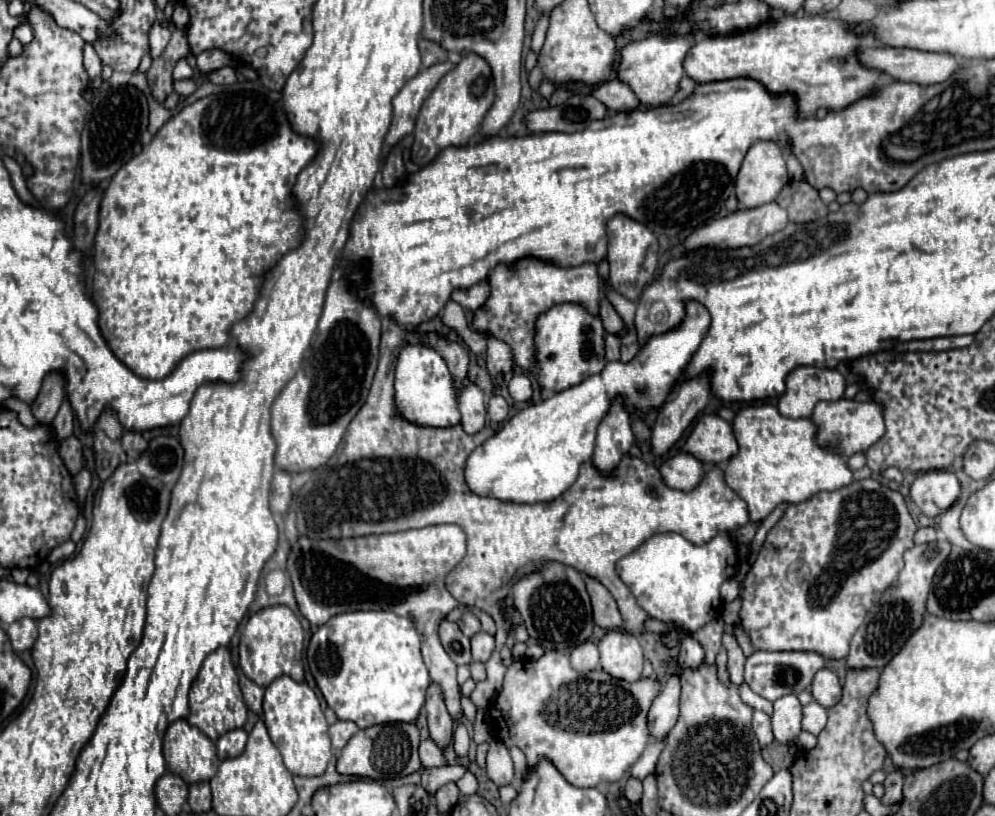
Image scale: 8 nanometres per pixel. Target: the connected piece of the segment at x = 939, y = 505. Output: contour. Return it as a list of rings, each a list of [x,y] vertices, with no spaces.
[[[931,470],[923,472],[911,484],[911,500],[925,516],[935,518],[945,512],[961,494],[961,484],[953,472]]]

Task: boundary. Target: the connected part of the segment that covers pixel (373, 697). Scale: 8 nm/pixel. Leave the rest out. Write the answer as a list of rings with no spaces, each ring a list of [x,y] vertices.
[[[389,610],[337,614],[311,636],[307,662],[329,708],[337,714],[339,720],[351,720],[359,728],[385,722],[415,722],[423,708],[427,686],[431,684],[427,666],[421,658],[421,640],[415,624],[411,618],[397,616]]]

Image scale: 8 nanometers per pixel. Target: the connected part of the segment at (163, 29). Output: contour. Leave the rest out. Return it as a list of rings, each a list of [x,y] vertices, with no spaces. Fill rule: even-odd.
[[[155,22],[149,30],[149,54],[151,58],[157,58],[165,52],[165,46],[171,38],[171,30],[159,22]]]

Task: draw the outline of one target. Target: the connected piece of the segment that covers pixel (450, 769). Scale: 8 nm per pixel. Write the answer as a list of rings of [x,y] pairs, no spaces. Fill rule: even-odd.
[[[445,766],[445,768],[425,768],[423,770],[423,780],[421,786],[427,790],[429,796],[433,796],[443,784],[451,780],[459,780],[467,772],[467,766]]]

